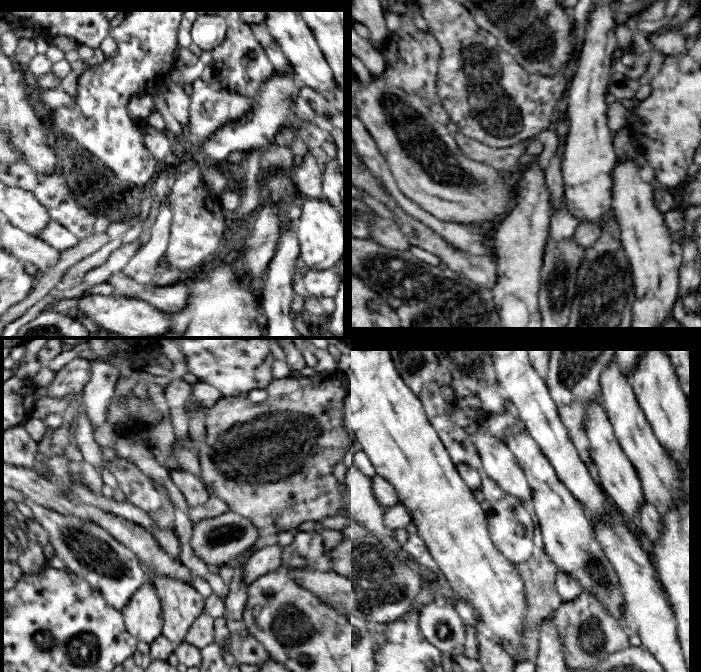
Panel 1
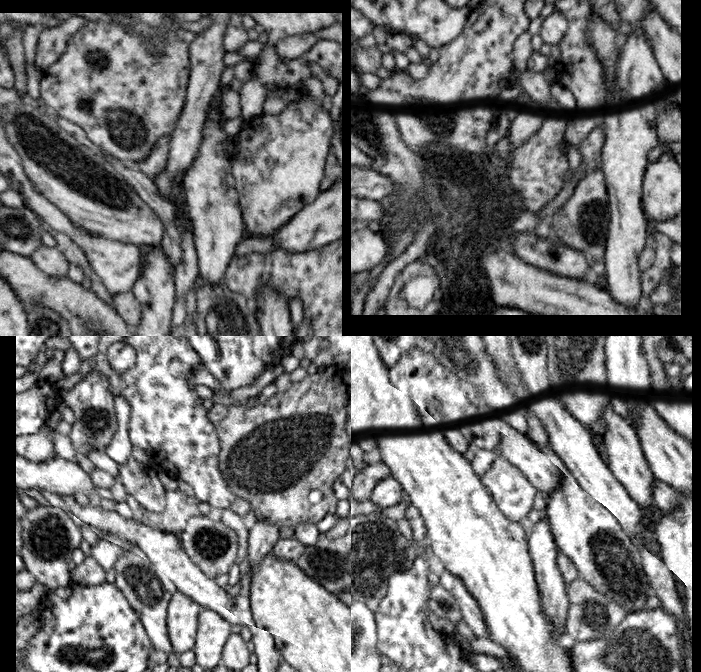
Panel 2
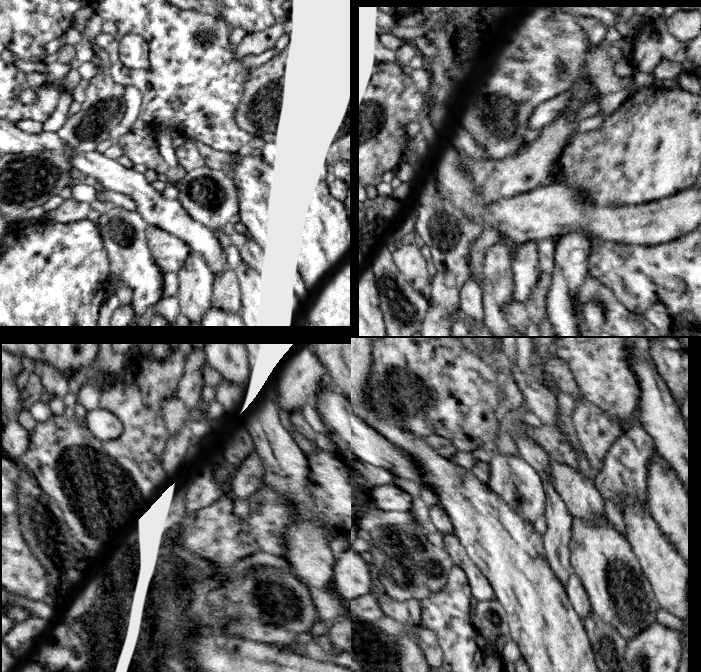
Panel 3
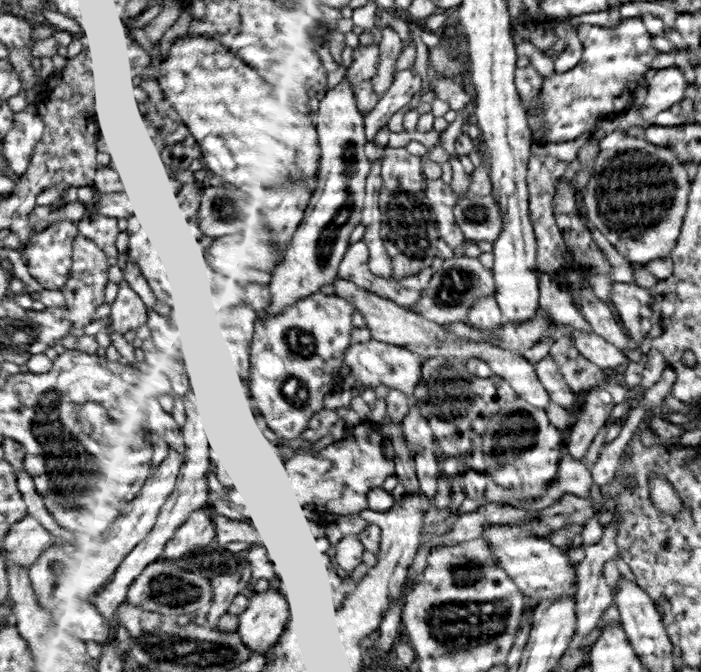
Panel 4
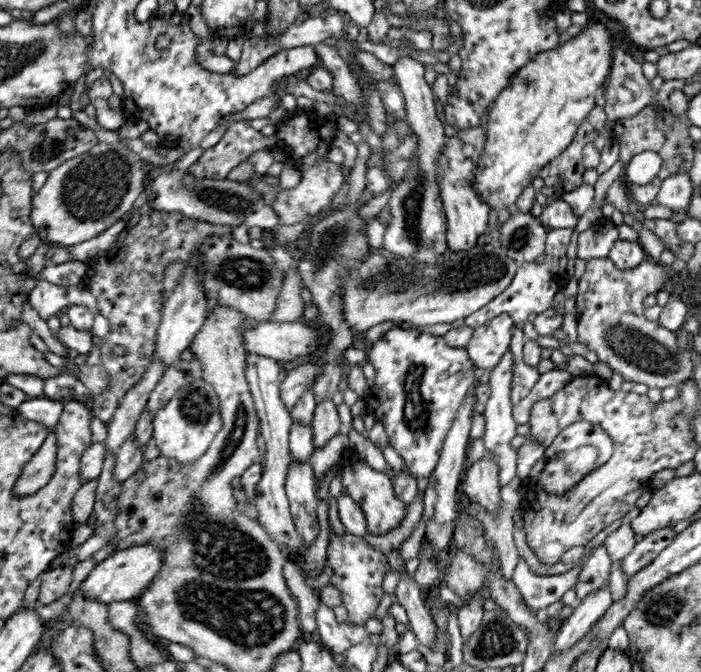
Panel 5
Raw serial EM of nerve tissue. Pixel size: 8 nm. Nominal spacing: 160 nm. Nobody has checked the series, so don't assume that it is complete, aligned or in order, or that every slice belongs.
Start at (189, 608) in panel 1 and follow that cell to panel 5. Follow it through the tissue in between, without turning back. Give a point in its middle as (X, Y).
(489, 344)

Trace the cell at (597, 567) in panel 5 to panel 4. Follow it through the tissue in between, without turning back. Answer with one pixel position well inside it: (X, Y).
(52, 575)

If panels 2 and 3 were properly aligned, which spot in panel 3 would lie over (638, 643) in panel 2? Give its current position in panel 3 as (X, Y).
(635, 652)

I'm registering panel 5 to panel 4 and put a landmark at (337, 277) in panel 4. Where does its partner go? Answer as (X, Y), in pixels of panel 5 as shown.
(403, 306)

